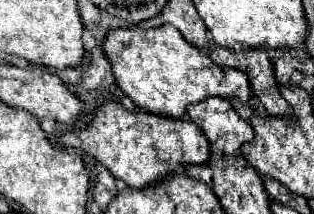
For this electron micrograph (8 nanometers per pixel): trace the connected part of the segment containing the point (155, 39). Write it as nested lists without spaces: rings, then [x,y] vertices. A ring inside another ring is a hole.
[[[157,26],[149,30],[141,28],[115,28],[109,30],[103,38],[103,52],[105,58],[111,64],[115,84],[121,88],[121,92],[131,98],[131,102],[139,108],[145,108],[147,112],[171,116],[171,118],[183,118],[185,116],[185,106],[195,104],[205,100],[207,96],[223,96],[223,98],[239,98],[241,102],[249,102],[251,98],[251,86],[249,78],[245,72],[235,70],[235,68],[225,68],[217,66],[209,56],[201,54],[197,46],[189,44],[181,32],[173,26]]]

